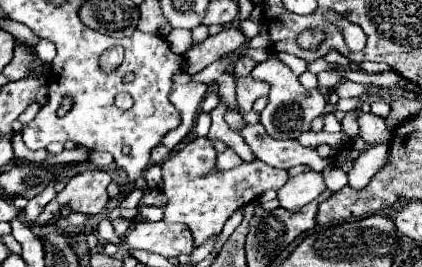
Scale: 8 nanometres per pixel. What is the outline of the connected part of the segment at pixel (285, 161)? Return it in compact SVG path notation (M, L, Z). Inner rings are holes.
M262 124L244 126L240 132L246 144L252 148L254 156L274 168L292 168L298 164L306 164L316 172L322 172L330 162L320 158L316 150L300 146L296 140L276 140L272 138Z

